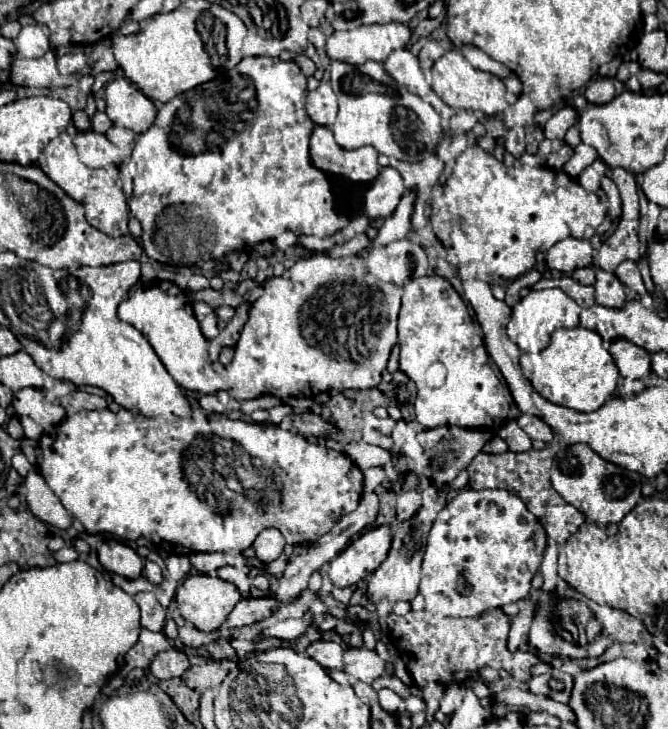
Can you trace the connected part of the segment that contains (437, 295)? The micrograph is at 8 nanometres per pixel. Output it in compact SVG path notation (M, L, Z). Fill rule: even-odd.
M442 276L412 278L402 286L402 308L398 316L398 368L416 388L414 414L424 428L460 426L494 432L502 426L508 412L504 390L490 366L476 366L472 354L474 322L460 294ZM432 362L442 362L448 368L448 378L442 388L428 388L424 372Z

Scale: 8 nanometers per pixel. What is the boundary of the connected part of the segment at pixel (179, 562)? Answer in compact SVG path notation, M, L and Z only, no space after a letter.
M170 556L166 560L166 574L170 580L182 580L190 572L190 562L186 556Z

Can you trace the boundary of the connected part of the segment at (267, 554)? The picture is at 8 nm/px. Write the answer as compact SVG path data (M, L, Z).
M268 528L268 530L262 530L254 544L252 544L254 552L256 552L256 558L264 564L276 560L280 554L282 554L282 548L284 548L284 538L282 534L276 530L276 528Z

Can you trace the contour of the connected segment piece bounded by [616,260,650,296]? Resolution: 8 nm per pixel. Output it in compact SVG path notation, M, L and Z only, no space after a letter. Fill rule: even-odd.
M624 260L618 268L616 268L616 276L624 282L624 286L636 294L650 294L650 290L646 290L640 270L638 270L638 262L634 260Z

